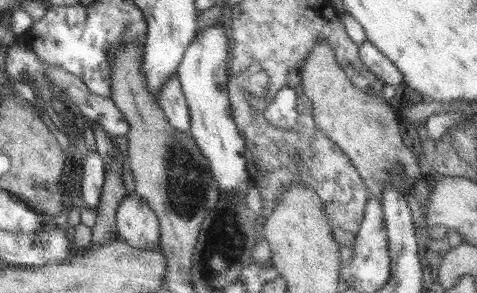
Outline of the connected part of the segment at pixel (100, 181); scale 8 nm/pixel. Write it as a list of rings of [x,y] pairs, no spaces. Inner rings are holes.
[[[90,152],[83,158],[82,193],[83,205],[93,210],[99,210],[99,200],[105,182],[104,162],[97,152]]]

